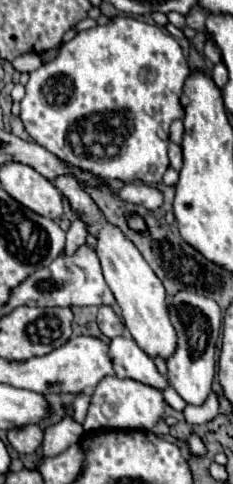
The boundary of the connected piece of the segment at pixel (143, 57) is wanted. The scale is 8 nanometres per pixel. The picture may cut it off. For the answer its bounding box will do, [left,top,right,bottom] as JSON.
[20,16,188,186]

